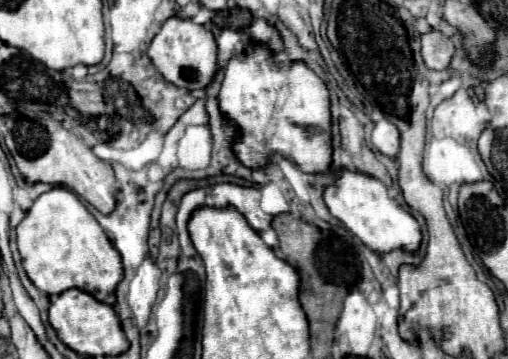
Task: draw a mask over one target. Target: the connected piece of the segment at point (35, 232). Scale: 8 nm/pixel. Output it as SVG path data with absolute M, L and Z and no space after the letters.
M54 187L48 193L42 193L16 227L16 233L22 265L30 281L48 295L60 295L62 291L76 287L98 301L104 301L122 281L118 251L100 223L70 189Z

